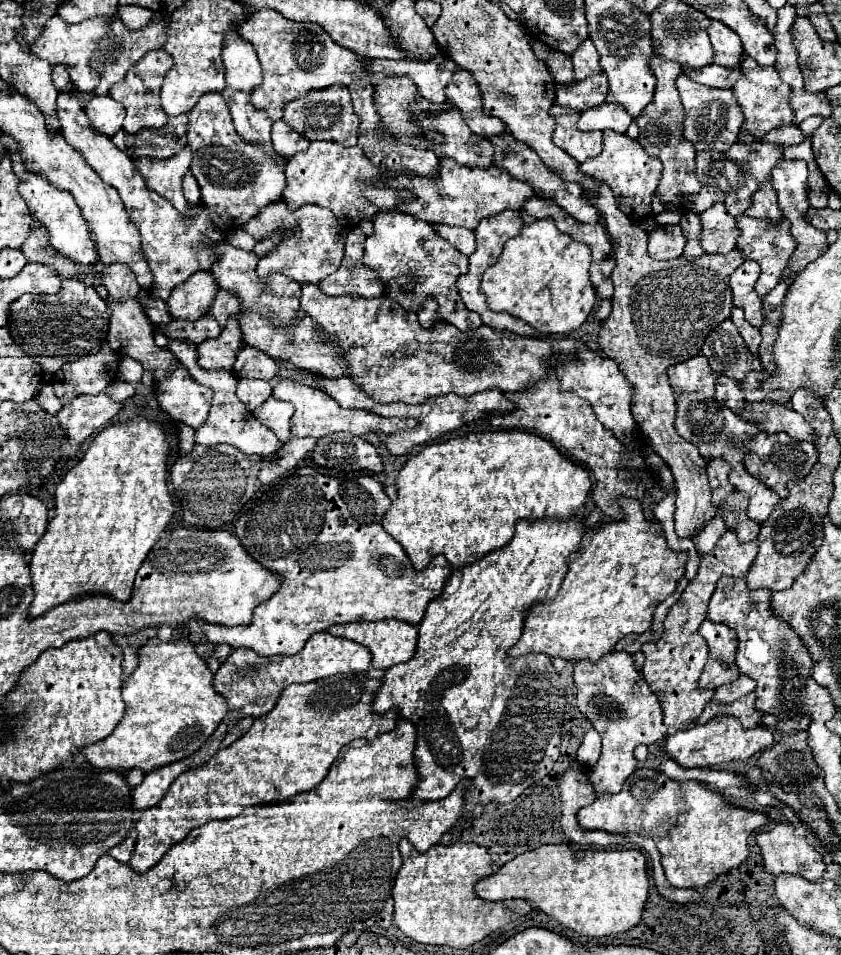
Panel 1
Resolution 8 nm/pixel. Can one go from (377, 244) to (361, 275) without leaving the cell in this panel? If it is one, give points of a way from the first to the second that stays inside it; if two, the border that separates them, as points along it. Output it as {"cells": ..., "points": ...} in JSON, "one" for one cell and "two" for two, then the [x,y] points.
{"cells":"two","points":[[367,236],[365,242],[363,264],[367,265],[370,269],[373,269],[374,271],[378,272],[380,281],[384,284],[385,294]]}

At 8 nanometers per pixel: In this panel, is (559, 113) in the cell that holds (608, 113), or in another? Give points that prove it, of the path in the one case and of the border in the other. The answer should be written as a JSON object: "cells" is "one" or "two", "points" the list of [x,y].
{"cells":"two","points":[[581,112],[581,117],[577,124],[578,129],[580,129],[580,131],[603,132]]}

